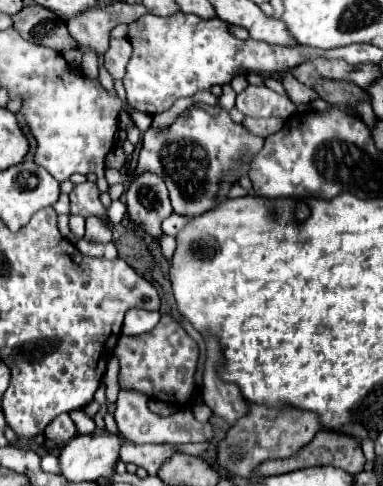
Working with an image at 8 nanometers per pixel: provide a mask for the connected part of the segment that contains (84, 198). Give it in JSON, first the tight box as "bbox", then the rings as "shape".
{"bbox":[70,182,106,220],"shape":[[[84,182],[84,184],[76,184],[74,188],[72,188],[72,192],[70,192],[70,206],[72,206],[72,214],[80,214],[80,216],[92,216],[92,214],[96,214],[96,216],[102,216],[104,220],[106,220],[106,216],[104,216],[104,206],[100,204],[100,198],[98,198],[98,188],[96,188],[96,184],[92,184],[92,182]]]}

